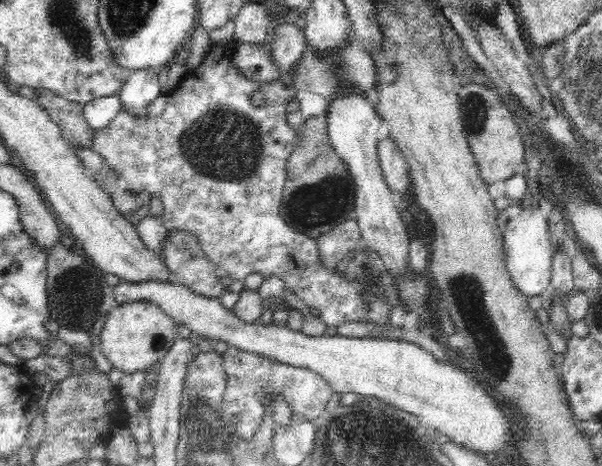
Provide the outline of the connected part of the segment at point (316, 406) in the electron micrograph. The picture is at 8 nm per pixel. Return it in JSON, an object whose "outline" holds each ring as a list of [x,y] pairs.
{"outline":[[[227,349],[223,353],[223,367],[227,373],[227,389],[223,397],[223,411],[225,417],[235,425],[235,433],[243,441],[255,441],[259,427],[265,417],[265,407],[263,407],[263,397],[275,399],[277,393],[283,395],[283,399],[289,403],[289,409],[293,411],[295,417],[309,421],[309,423],[319,423],[321,417],[325,415],[325,407],[335,393],[331,385],[315,371],[305,369],[305,367],[287,367],[281,363],[271,363],[265,357],[257,357],[253,353],[243,353],[239,349]]]}

